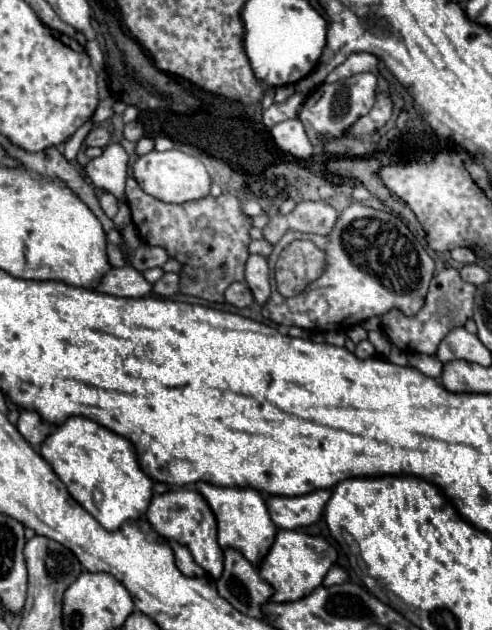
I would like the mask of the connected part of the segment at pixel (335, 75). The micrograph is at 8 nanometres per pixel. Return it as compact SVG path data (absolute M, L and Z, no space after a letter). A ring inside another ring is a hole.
M352 53L342 65L338 65L326 77L326 81L330 83L330 81L338 81L342 77L350 77L354 73L366 73L366 71L378 73L378 63L380 63L380 59L376 55L372 55L372 53Z

